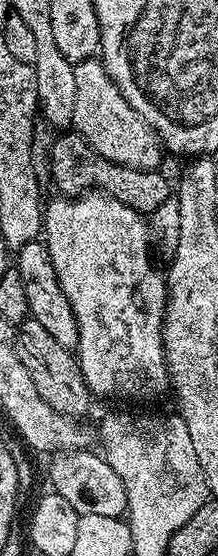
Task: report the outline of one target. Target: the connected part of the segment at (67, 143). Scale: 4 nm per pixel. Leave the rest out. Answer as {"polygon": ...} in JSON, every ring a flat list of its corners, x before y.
{"polygon":[[76,132,58,133,53,139,49,159,53,186,61,189,58,191,65,196,76,196,90,190,100,190,102,194,115,196,115,200,135,208,140,214,149,216,171,194,171,182,164,178,161,170,140,170,127,168,123,164,115,164,99,156,99,152,95,152,95,148,87,144,85,137]]}

